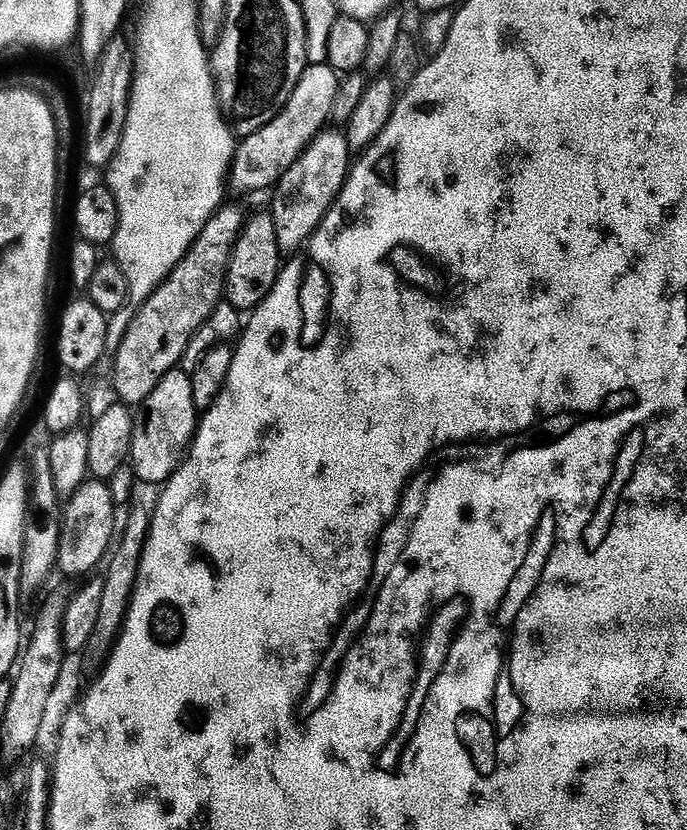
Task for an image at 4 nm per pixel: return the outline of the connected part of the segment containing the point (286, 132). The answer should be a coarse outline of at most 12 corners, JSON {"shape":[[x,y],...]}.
{"shape":[[314,62],[286,106],[239,141],[238,192],[275,187],[327,127],[341,77]]}

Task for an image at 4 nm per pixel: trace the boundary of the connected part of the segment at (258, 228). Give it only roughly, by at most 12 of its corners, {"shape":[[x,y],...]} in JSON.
{"shape":[[267,211],[240,229],[226,300],[251,313],[281,279],[278,237]]}

